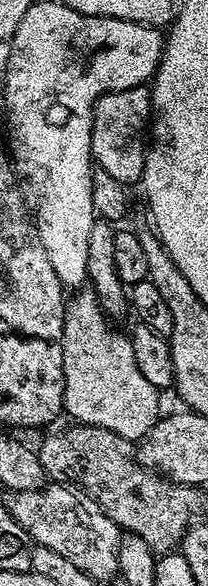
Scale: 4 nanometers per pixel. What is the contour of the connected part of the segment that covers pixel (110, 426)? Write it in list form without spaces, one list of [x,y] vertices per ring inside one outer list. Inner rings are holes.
[[[93,290],[82,291],[75,299],[69,300],[66,308],[66,328],[62,331],[62,364],[66,378],[64,411],[67,416],[70,414],[74,418],[71,420],[79,424],[103,427],[120,437],[138,441],[147,431],[153,429],[160,418],[160,412],[158,412],[160,391],[159,388],[150,384],[148,377],[144,377],[140,369],[136,369],[136,357],[132,353],[129,338],[123,332],[121,335],[120,332],[113,331],[109,321],[111,322],[103,304]]]

